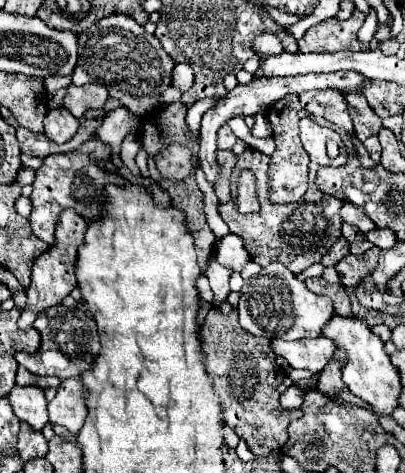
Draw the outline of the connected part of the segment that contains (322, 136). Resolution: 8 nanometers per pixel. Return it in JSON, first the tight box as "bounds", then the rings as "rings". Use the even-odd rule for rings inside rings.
{"bounds":[300,118,346,170],"rings":[[[310,118],[300,120],[300,134],[302,134],[302,146],[310,156],[310,168],[318,170],[322,166],[344,166],[346,162],[346,150],[342,144],[342,138],[338,132],[326,126],[318,126]],[[326,140],[334,140],[340,146],[340,154],[336,158],[330,158],[326,154]]]}

